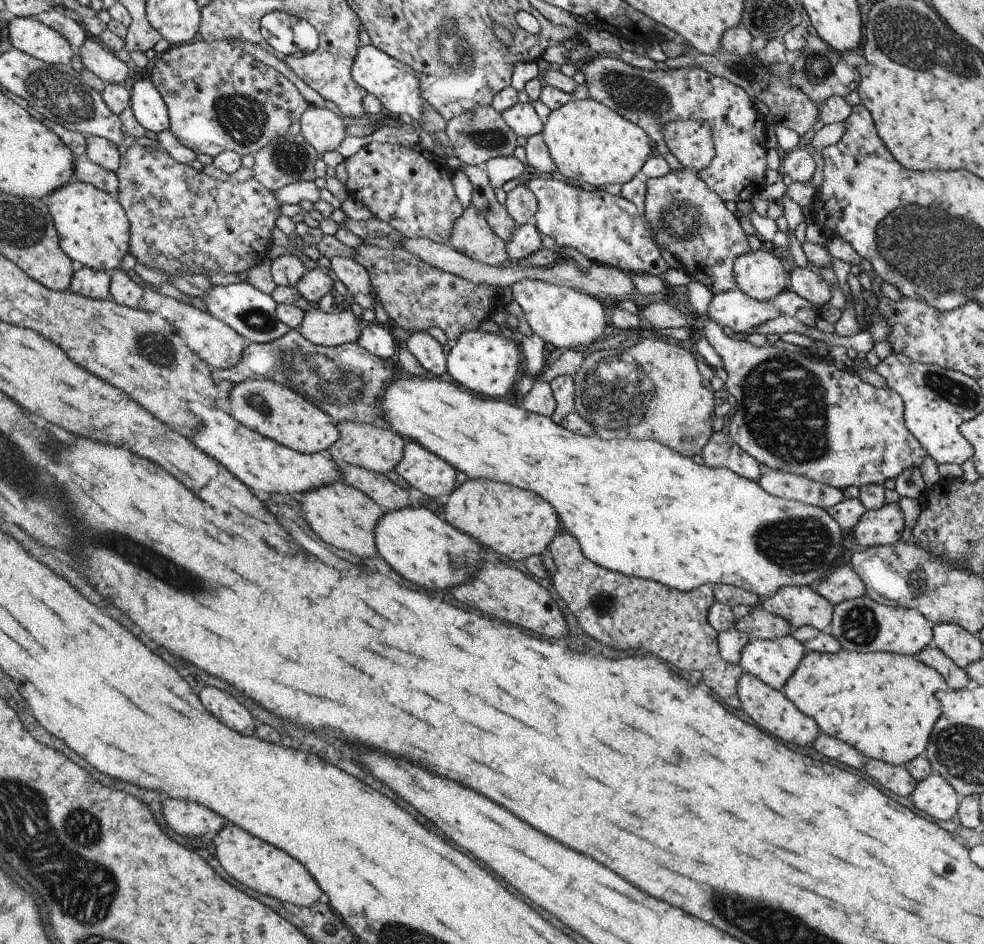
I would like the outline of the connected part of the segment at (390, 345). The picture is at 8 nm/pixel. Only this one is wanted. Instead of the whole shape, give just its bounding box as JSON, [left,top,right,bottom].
[357,322,400,360]

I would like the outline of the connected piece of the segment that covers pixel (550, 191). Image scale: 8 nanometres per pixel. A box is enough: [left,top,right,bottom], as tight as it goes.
[527,178,668,277]

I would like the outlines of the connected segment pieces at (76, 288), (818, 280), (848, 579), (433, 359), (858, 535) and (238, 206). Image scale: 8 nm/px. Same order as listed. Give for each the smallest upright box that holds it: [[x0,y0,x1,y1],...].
[[68,266,111,299],[789,267,830,307],[814,564,865,605],[404,331,447,377],[853,503,904,548],[115,144,282,275]]

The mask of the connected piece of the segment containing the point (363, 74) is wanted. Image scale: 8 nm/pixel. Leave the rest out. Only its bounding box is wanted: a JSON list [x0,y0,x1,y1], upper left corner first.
[352,45,426,120]

